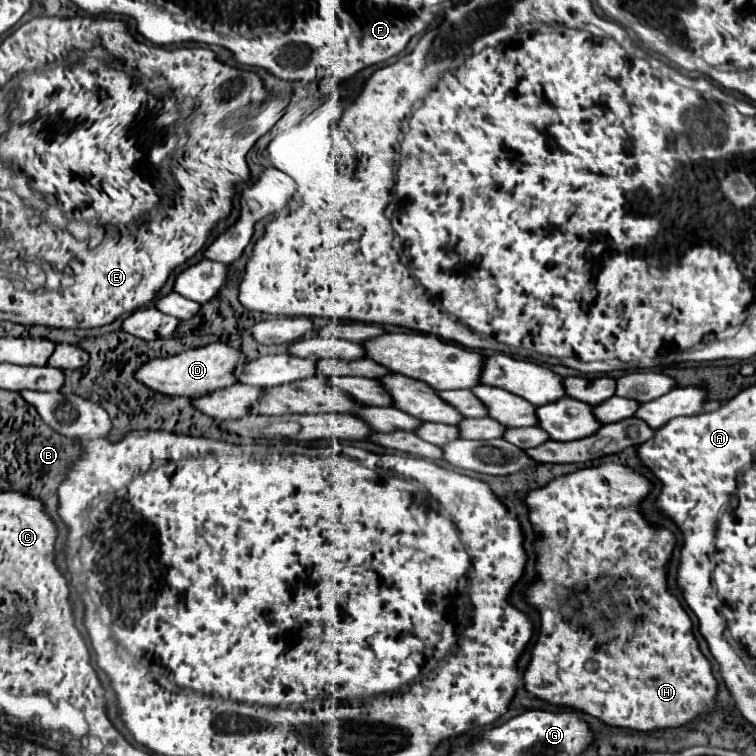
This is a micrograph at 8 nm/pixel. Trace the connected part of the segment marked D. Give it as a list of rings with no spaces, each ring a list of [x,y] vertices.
[[[209,344],[203,348],[195,348],[195,350],[185,350],[181,354],[175,356],[167,356],[167,358],[153,358],[149,362],[145,362],[137,372],[135,372],[135,380],[143,386],[147,386],[153,392],[159,394],[167,394],[167,396],[187,396],[187,398],[195,398],[201,394],[209,394],[211,390],[217,390],[221,386],[231,386],[237,380],[233,378],[233,370],[235,366],[243,362],[241,352],[233,350],[227,344]]]

